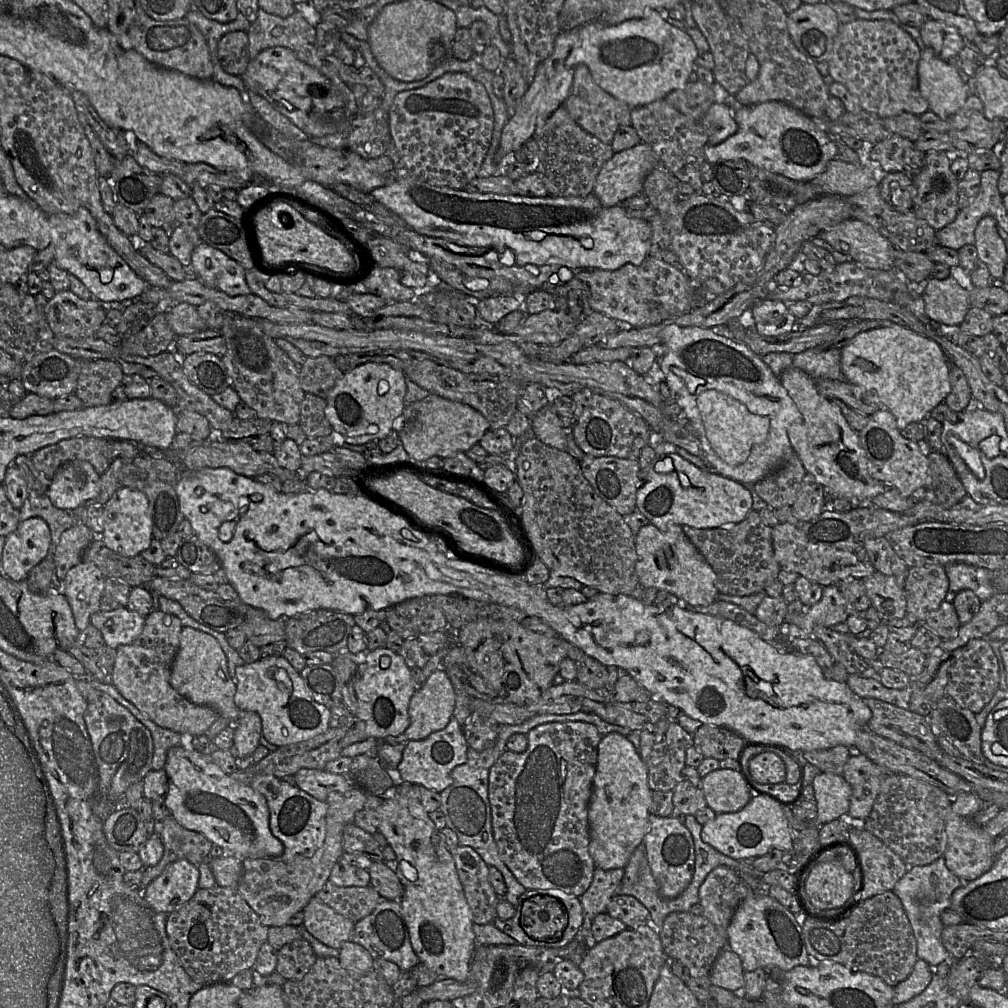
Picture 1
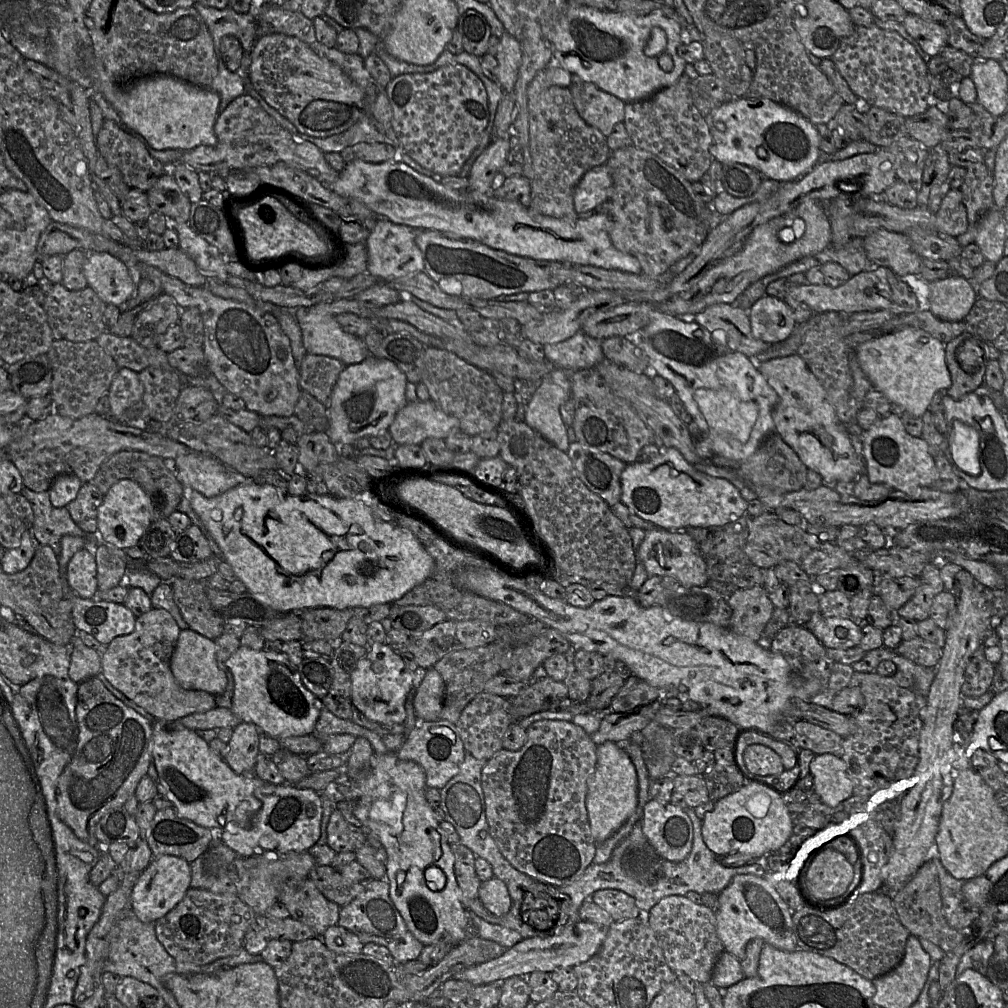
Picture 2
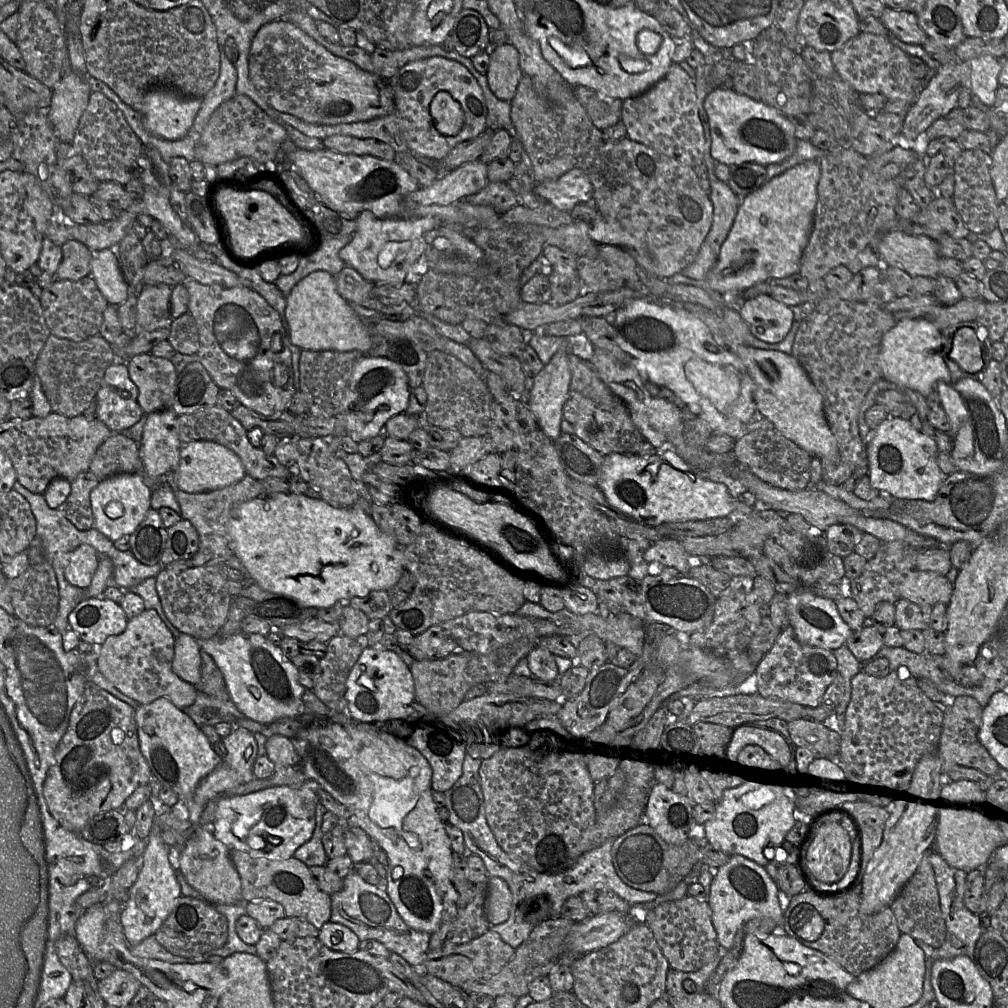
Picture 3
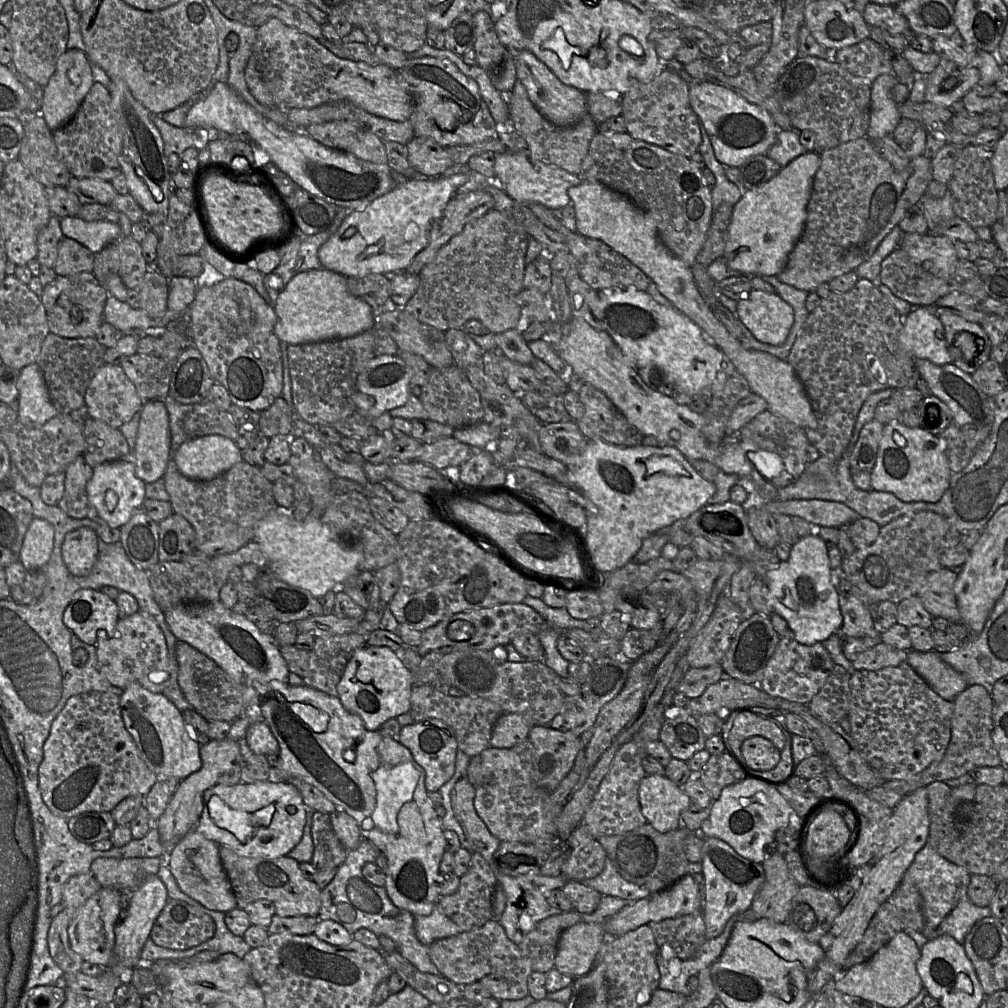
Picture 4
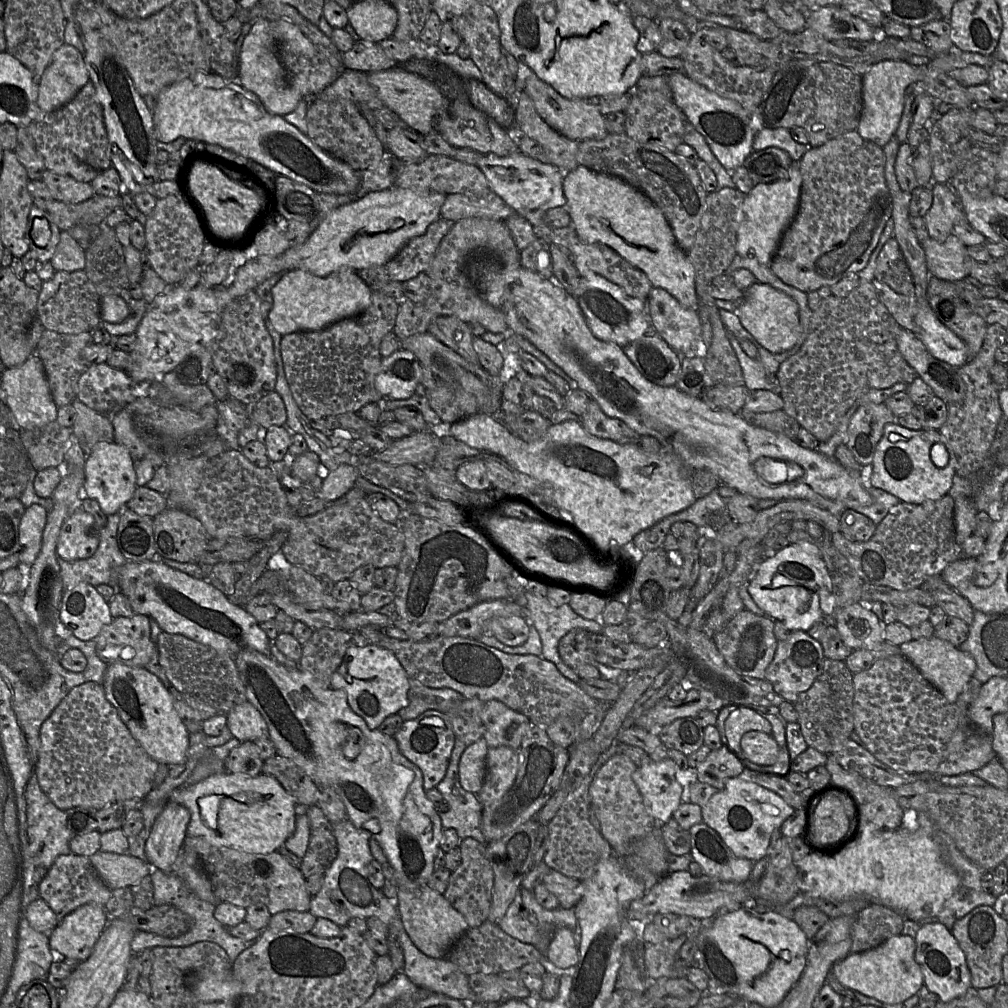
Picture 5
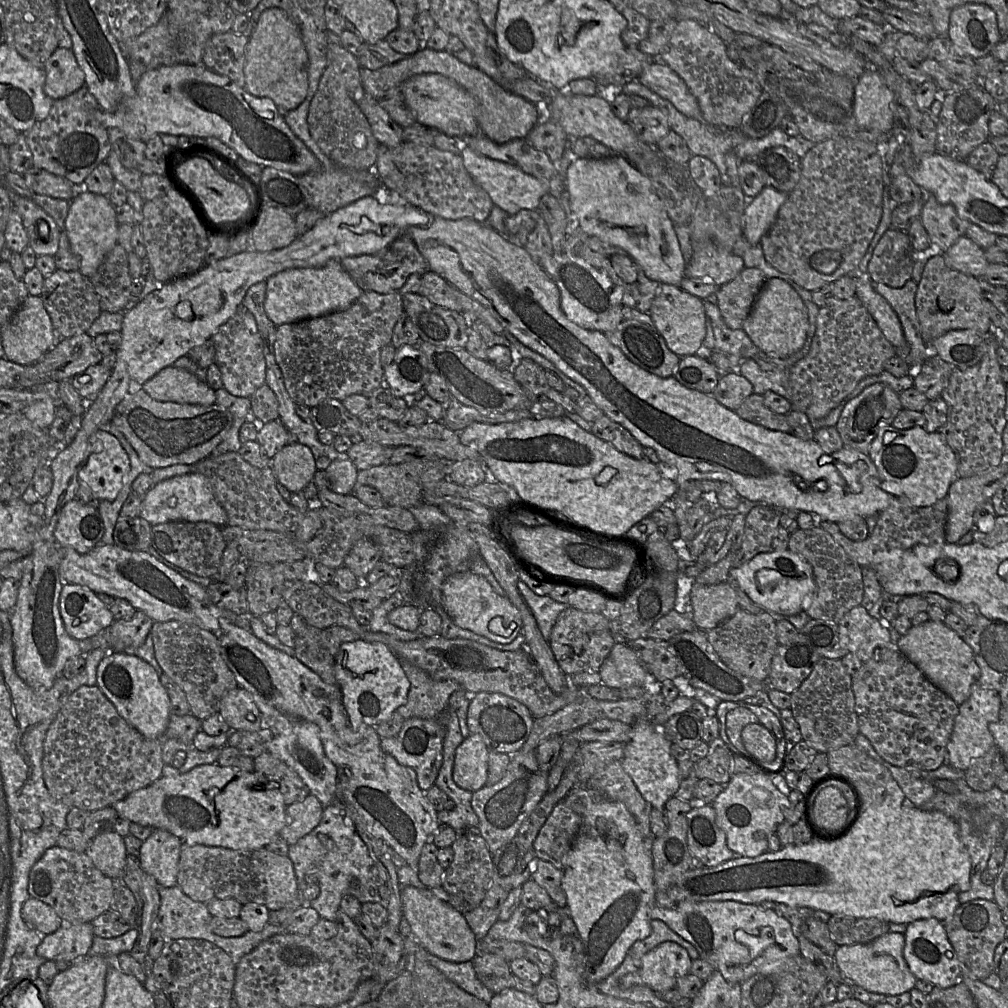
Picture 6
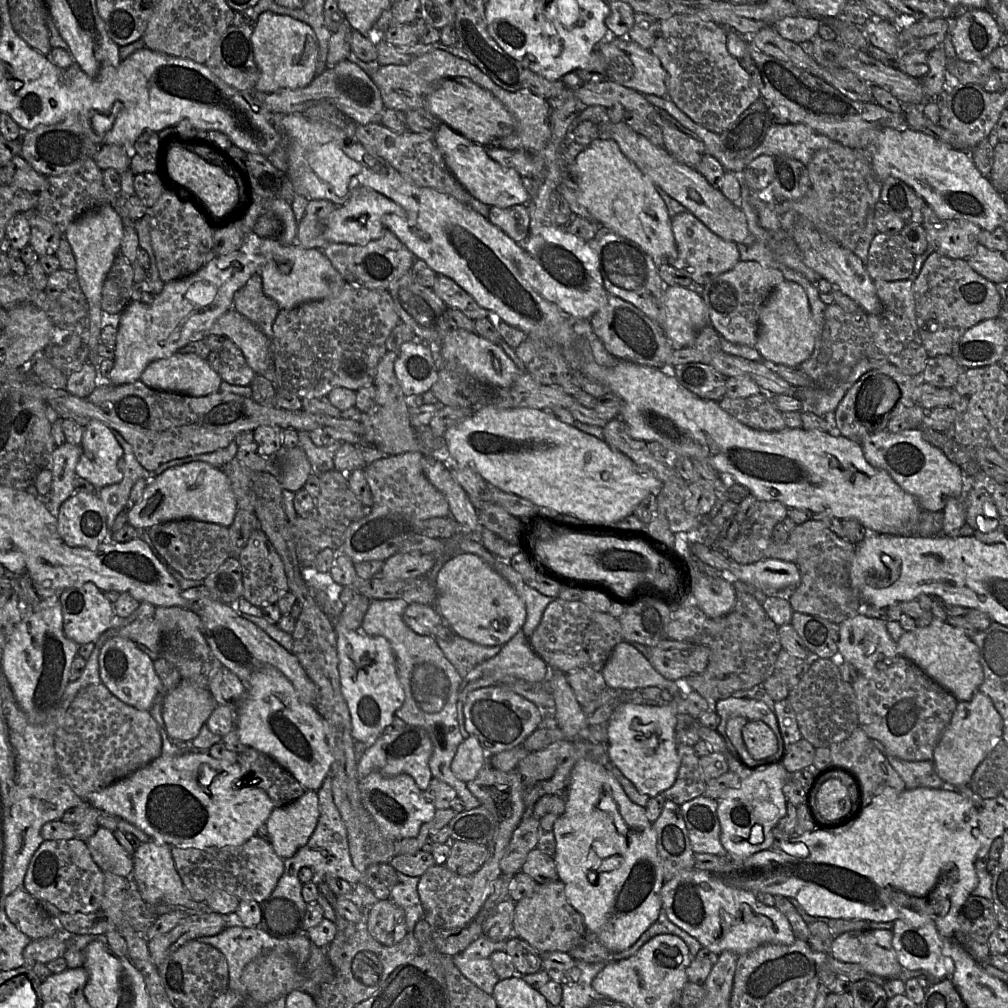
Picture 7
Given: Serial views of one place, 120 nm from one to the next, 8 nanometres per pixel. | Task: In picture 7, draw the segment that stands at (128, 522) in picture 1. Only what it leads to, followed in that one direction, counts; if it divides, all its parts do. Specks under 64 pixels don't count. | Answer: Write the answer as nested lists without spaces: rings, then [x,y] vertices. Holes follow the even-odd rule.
[[[91,420],[83,429],[80,446],[83,452],[76,466],[78,476],[88,480],[96,489],[119,483],[122,480],[124,453],[110,427],[102,421]]]

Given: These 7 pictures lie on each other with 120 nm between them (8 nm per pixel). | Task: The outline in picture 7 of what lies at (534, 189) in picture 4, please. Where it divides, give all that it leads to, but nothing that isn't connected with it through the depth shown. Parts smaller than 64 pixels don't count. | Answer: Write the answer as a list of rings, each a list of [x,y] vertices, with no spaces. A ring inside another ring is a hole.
[[[437,123],[433,141],[441,151],[451,173],[473,198],[498,208],[527,204],[530,196],[522,184],[521,175],[515,169],[504,167],[492,160],[485,146],[470,141],[443,123]]]

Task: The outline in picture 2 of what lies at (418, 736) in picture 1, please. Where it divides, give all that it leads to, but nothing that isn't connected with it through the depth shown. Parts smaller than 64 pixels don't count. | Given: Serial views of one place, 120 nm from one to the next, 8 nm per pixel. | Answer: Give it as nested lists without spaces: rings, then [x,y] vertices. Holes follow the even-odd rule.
[[[433,667],[427,670],[413,700],[414,711],[420,721],[440,719],[445,698],[445,684]]]

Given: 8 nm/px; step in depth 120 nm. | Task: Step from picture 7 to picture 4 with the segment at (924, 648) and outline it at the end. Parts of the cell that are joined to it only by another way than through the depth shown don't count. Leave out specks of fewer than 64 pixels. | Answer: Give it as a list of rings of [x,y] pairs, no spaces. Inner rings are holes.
[[[935,650],[907,651],[907,662],[943,699],[954,701],[967,688],[964,676],[946,664]]]

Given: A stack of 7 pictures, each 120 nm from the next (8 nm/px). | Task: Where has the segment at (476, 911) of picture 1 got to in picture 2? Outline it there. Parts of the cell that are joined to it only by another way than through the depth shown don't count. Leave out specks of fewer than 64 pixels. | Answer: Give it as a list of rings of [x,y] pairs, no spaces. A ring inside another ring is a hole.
[[[451,844],[455,856],[455,874],[462,891],[462,902],[466,909],[479,898],[482,882],[475,869],[476,855],[463,844]]]

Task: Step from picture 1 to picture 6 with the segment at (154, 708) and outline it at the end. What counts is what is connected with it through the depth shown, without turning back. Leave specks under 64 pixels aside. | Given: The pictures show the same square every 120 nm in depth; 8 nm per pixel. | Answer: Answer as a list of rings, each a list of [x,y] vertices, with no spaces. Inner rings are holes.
[[[143,611],[128,618],[115,620],[103,632],[111,651],[135,650],[140,647],[149,634],[154,621]]]

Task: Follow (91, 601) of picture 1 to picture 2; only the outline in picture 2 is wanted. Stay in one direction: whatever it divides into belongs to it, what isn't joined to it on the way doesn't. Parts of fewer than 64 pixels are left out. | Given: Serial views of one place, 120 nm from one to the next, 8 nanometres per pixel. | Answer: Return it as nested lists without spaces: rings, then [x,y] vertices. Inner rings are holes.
[[[92,547],[76,552],[68,563],[67,580],[75,596],[91,599],[97,596],[97,564]],[[77,630],[71,643],[69,677],[77,684],[96,677],[101,672],[101,655],[85,646]]]

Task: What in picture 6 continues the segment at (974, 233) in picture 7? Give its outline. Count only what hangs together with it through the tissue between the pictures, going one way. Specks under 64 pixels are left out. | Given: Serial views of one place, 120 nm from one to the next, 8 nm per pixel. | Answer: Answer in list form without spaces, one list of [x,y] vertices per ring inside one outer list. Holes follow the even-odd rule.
[[[923,190],[924,204],[920,220],[927,231],[933,251],[943,253],[965,233],[971,223],[962,219],[951,204],[940,204],[935,196]]]

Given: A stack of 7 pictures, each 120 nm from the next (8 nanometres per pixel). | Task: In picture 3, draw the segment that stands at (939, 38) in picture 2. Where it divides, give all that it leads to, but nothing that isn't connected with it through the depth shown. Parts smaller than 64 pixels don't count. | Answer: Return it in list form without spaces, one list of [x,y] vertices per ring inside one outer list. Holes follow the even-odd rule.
[[[885,7],[879,19],[889,32],[905,43],[922,46],[928,37],[915,13]]]

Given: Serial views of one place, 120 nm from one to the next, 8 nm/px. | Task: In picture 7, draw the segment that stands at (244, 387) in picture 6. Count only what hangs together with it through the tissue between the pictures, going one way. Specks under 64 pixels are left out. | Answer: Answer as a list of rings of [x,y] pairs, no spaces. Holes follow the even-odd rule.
[[[227,337],[220,350],[219,374],[223,381],[238,386],[251,385],[257,375],[246,362],[242,351]]]

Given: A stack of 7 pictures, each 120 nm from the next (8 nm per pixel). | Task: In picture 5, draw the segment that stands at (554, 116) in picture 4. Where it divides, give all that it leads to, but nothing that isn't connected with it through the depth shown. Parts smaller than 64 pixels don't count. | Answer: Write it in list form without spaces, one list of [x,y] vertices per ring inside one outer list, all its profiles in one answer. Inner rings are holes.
[[[524,69],[525,92],[533,101],[539,116],[554,130],[574,141],[599,140],[609,133],[605,127],[605,116],[600,106],[584,99],[568,99],[561,96],[552,86],[542,81],[531,69]]]

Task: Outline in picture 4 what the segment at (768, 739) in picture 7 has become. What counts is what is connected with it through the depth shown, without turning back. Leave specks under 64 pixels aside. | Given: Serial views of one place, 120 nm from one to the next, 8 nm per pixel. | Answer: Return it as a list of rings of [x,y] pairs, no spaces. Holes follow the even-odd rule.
[[[762,736],[745,739],[741,745],[741,753],[743,765],[755,773],[769,771],[780,761],[780,750]]]

